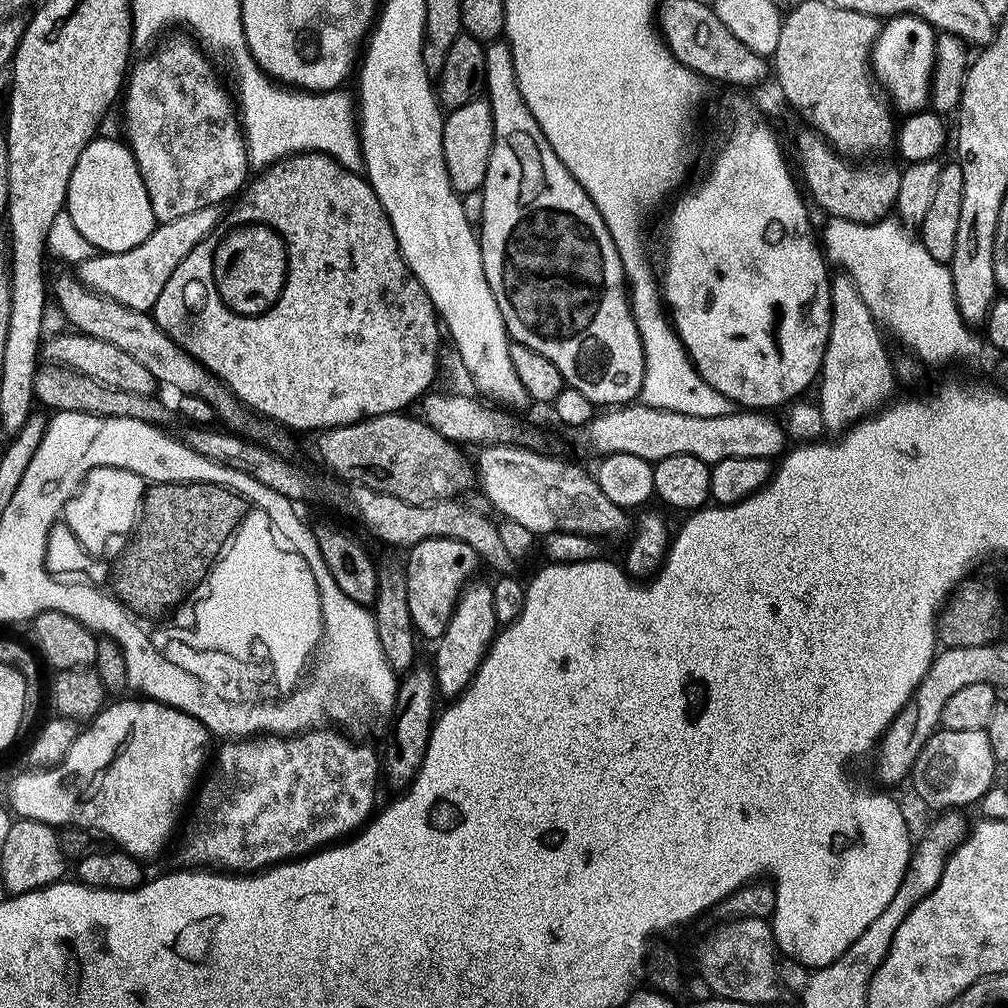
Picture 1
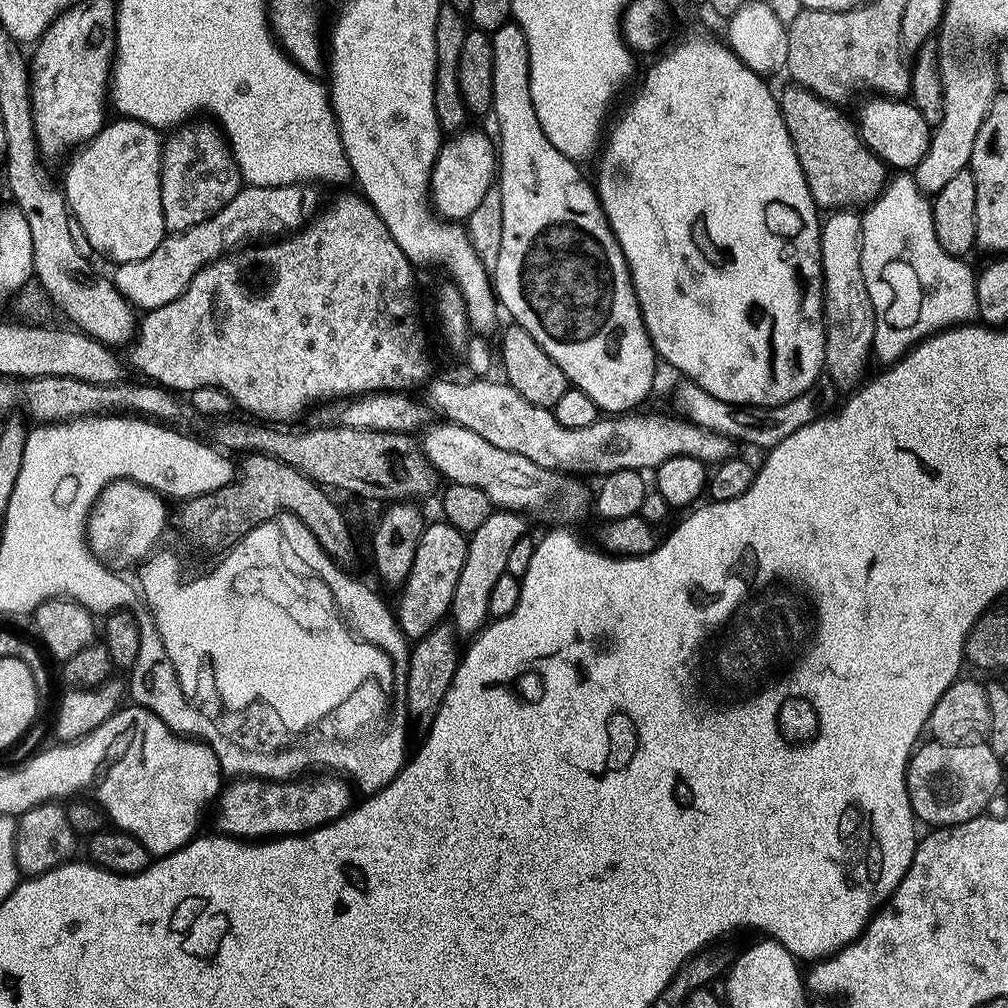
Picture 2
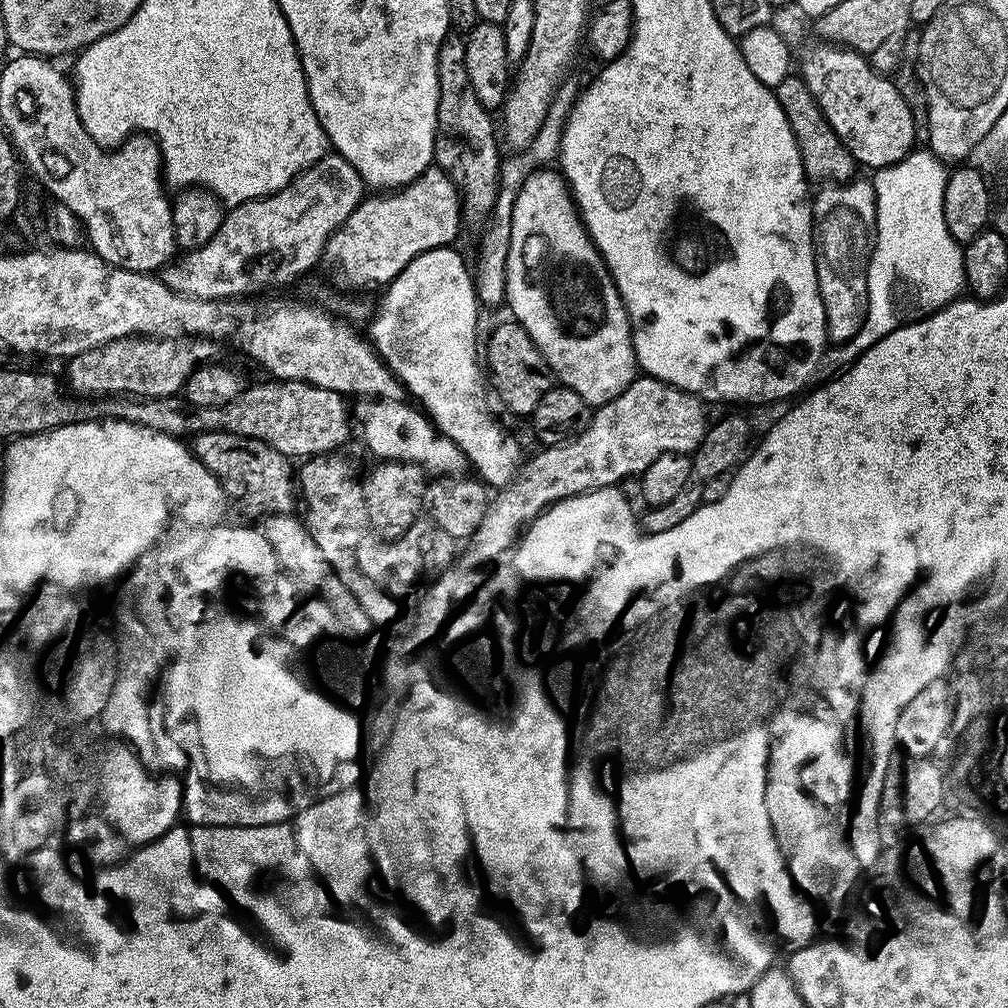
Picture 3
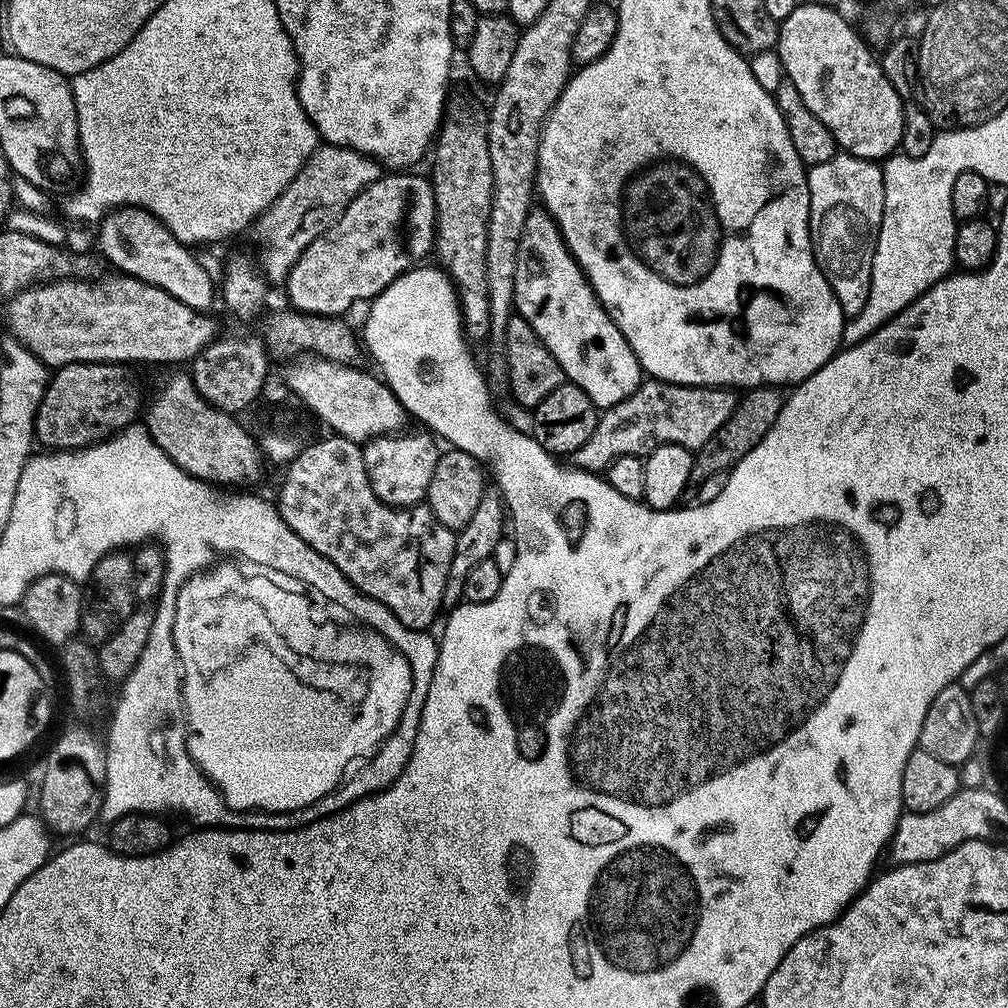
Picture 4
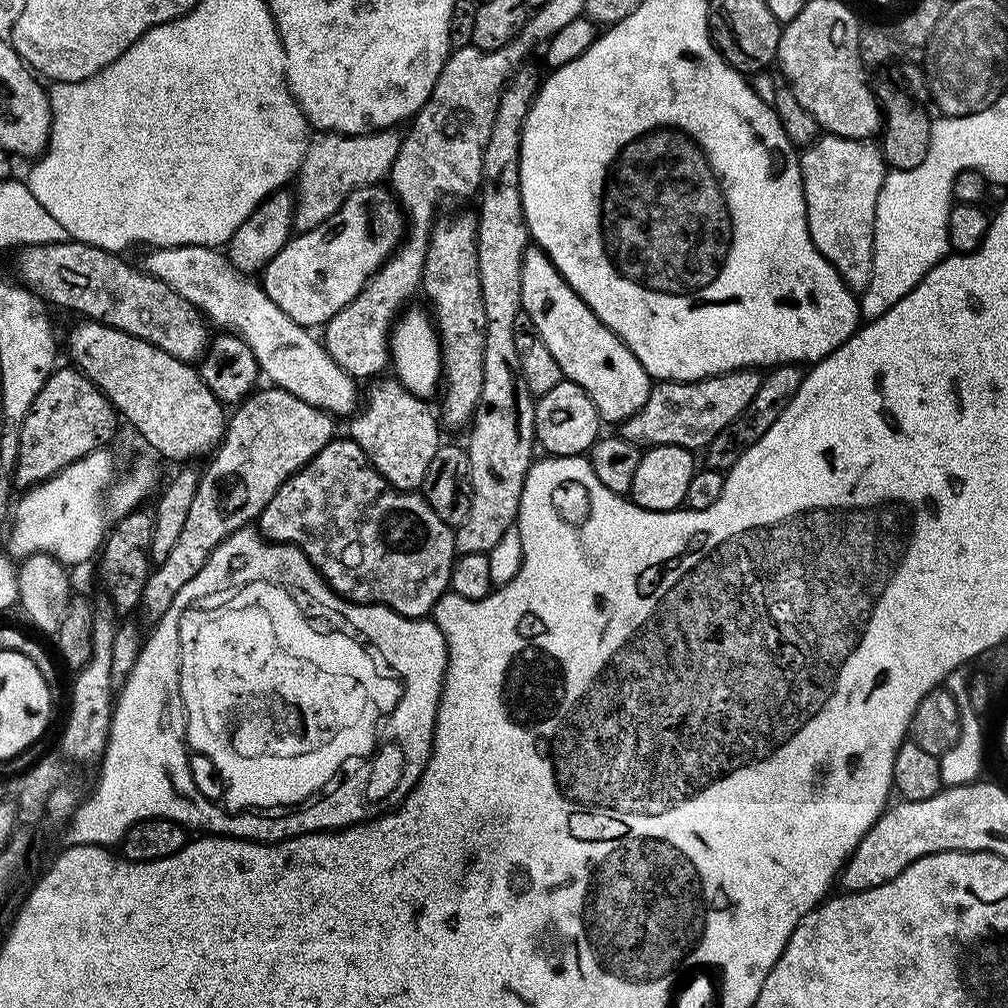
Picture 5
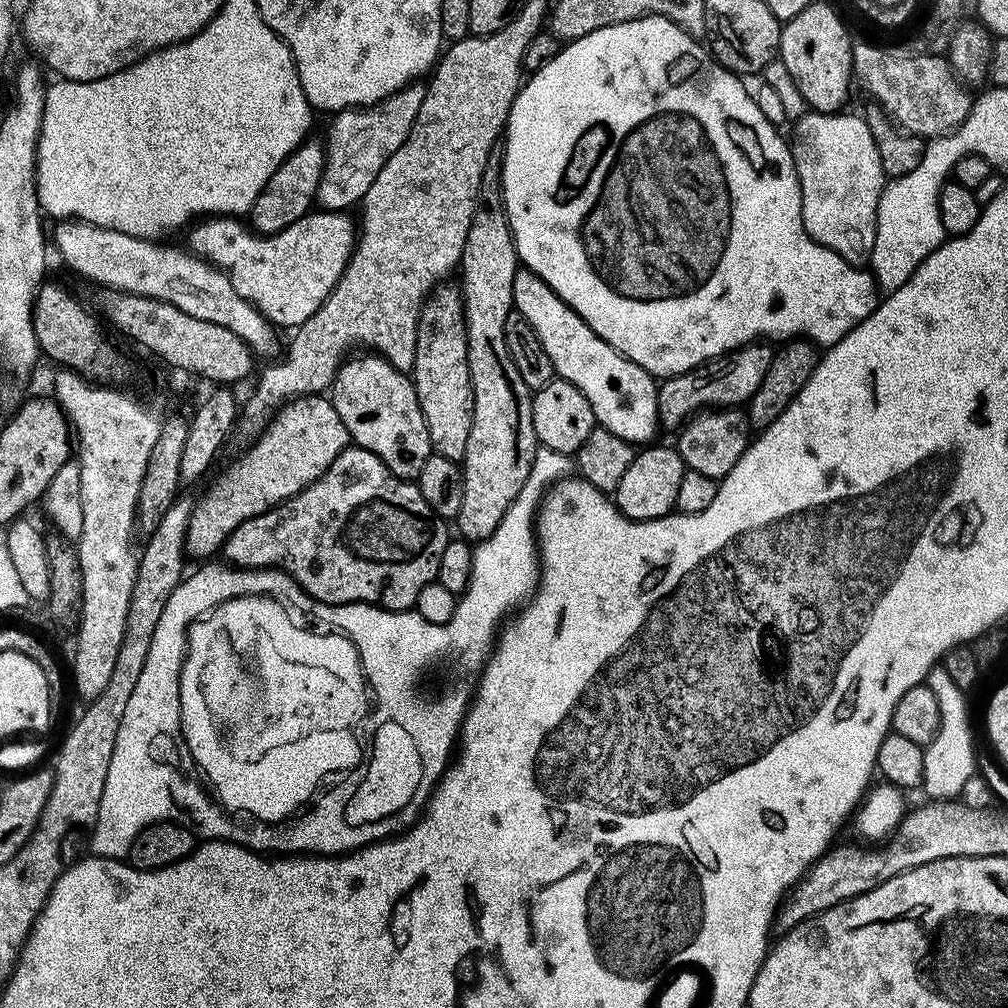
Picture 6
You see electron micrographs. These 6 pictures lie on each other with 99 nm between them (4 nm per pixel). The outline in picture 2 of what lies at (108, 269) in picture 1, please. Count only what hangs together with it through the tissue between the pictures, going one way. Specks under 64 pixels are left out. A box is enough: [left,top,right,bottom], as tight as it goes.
[110,184,309,310]

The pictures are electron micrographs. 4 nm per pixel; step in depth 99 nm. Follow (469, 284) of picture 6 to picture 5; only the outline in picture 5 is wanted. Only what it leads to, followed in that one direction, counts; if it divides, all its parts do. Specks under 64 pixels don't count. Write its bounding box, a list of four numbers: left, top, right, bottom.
[455,70,538,554]

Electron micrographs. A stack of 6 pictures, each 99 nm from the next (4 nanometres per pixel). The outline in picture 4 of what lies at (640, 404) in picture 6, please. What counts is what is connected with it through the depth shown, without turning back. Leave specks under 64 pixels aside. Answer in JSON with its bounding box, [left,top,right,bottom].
[514,207,642,410]

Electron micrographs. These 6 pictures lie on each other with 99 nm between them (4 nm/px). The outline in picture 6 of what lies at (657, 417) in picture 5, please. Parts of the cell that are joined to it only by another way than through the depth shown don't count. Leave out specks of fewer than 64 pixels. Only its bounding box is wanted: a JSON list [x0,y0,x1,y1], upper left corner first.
[656,342,773,430]

